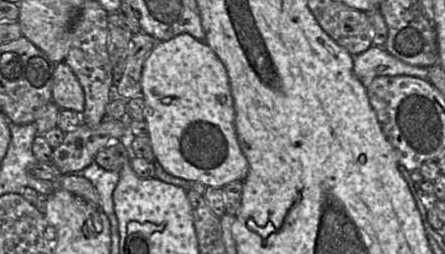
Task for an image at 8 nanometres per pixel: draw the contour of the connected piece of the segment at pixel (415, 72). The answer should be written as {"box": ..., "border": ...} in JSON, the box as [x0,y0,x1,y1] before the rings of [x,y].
{"box":[353,46,429,88],"border":[[[371,46],[369,49],[358,55],[353,55],[353,72],[356,77],[367,88],[374,78],[379,76],[414,76],[421,79],[427,79],[429,69],[407,64],[391,55],[384,47]]]}

